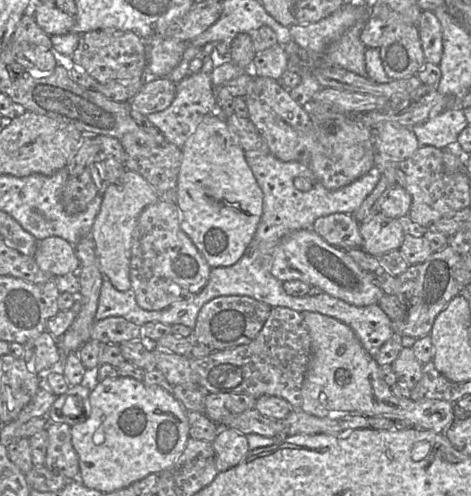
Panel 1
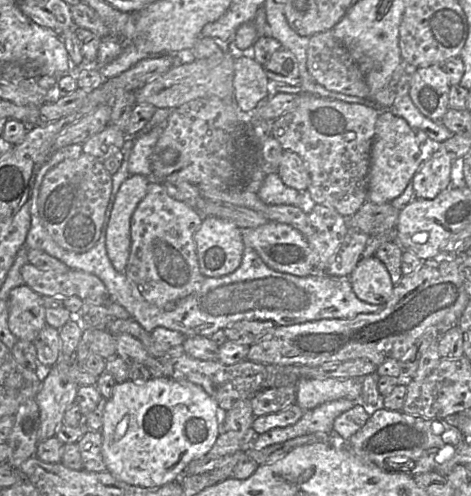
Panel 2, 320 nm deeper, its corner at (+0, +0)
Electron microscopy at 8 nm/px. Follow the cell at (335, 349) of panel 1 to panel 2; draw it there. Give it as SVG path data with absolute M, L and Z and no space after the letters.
M362 378L299 379L296 390L296 404L304 411L337 399L361 401Z

